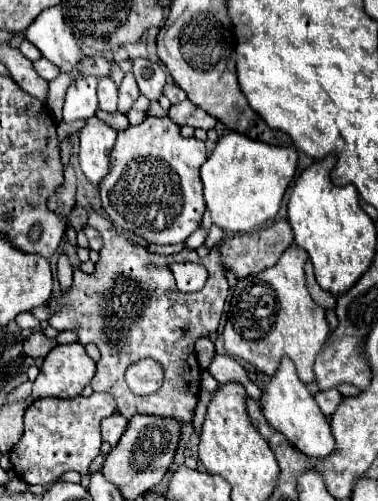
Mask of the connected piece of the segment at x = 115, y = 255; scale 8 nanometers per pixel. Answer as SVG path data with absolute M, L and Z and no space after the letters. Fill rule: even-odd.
M92 214L88 224L104 238L104 248L100 250L96 270L94 274L74 270L74 286L68 294L62 294L58 300L50 302L50 308L56 312L48 322L56 330L76 330L80 344L94 342L100 348L102 358L90 386L94 392L112 394L122 416L132 418L136 412L140 412L170 416L178 418L182 424L188 424L196 412L202 372L196 360L194 342L216 332L230 288L224 278L220 250L214 246L206 258L198 258L196 250L190 248L184 248L180 254L160 256L148 252L142 244L120 238L112 222L100 214ZM182 260L200 262L206 266L210 276L200 292L184 294L176 288L168 264ZM146 356L158 360L164 366L164 384L154 394L136 396L130 392L124 380L124 372L132 362Z

